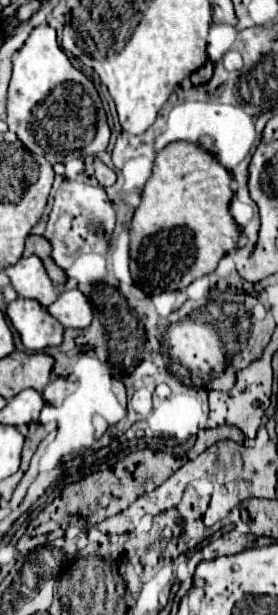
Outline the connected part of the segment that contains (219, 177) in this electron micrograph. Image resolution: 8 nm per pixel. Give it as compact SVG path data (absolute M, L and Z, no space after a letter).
M175 141L157 151L151 177L141 191L141 203L129 225L129 269L135 285L149 295L157 295L163 291L185 289L195 279L215 271L219 259L237 249L239 243L237 223L229 215L231 197L231 173L199 145Z

